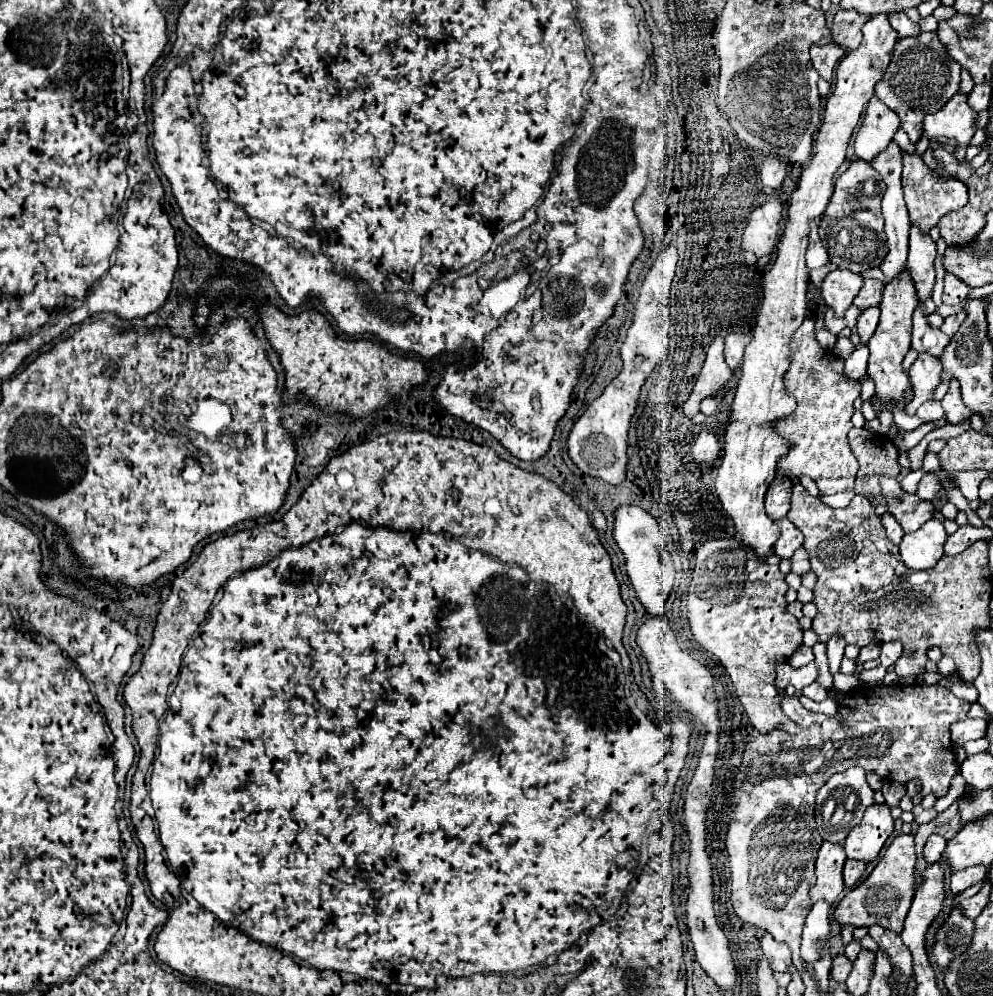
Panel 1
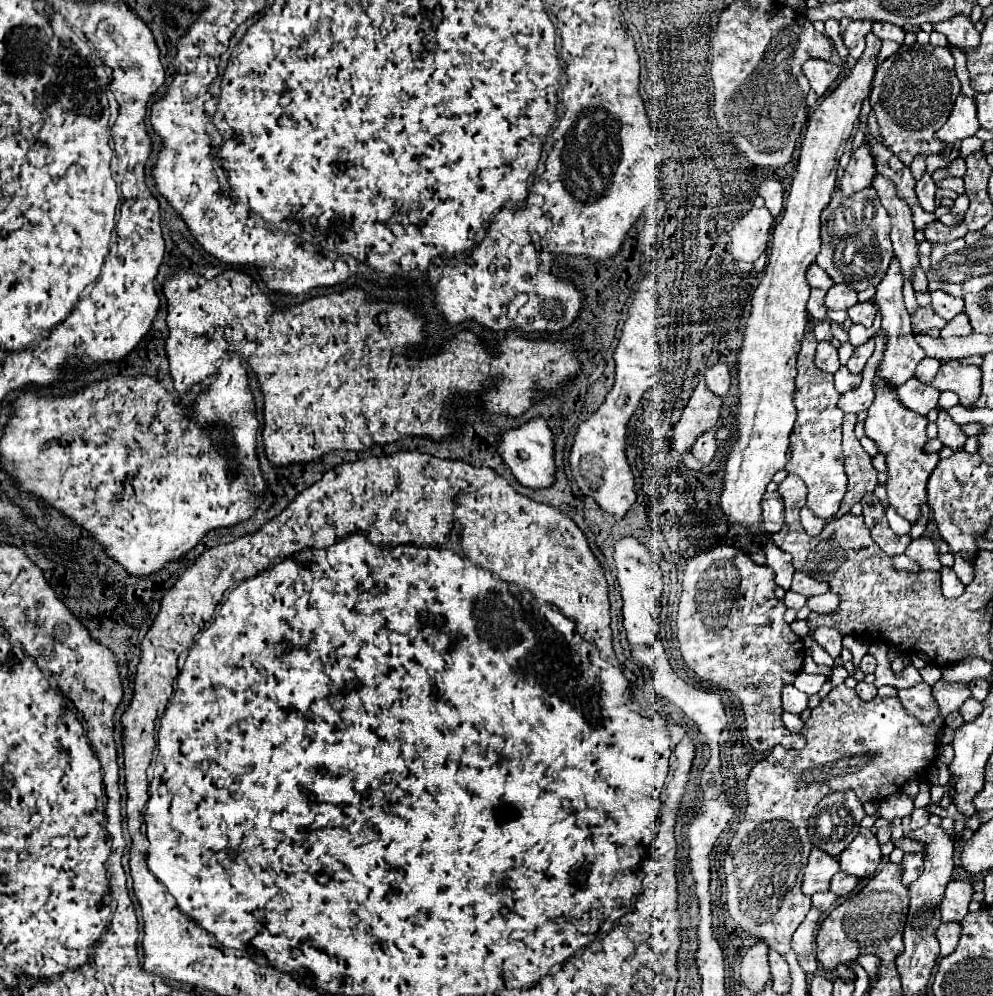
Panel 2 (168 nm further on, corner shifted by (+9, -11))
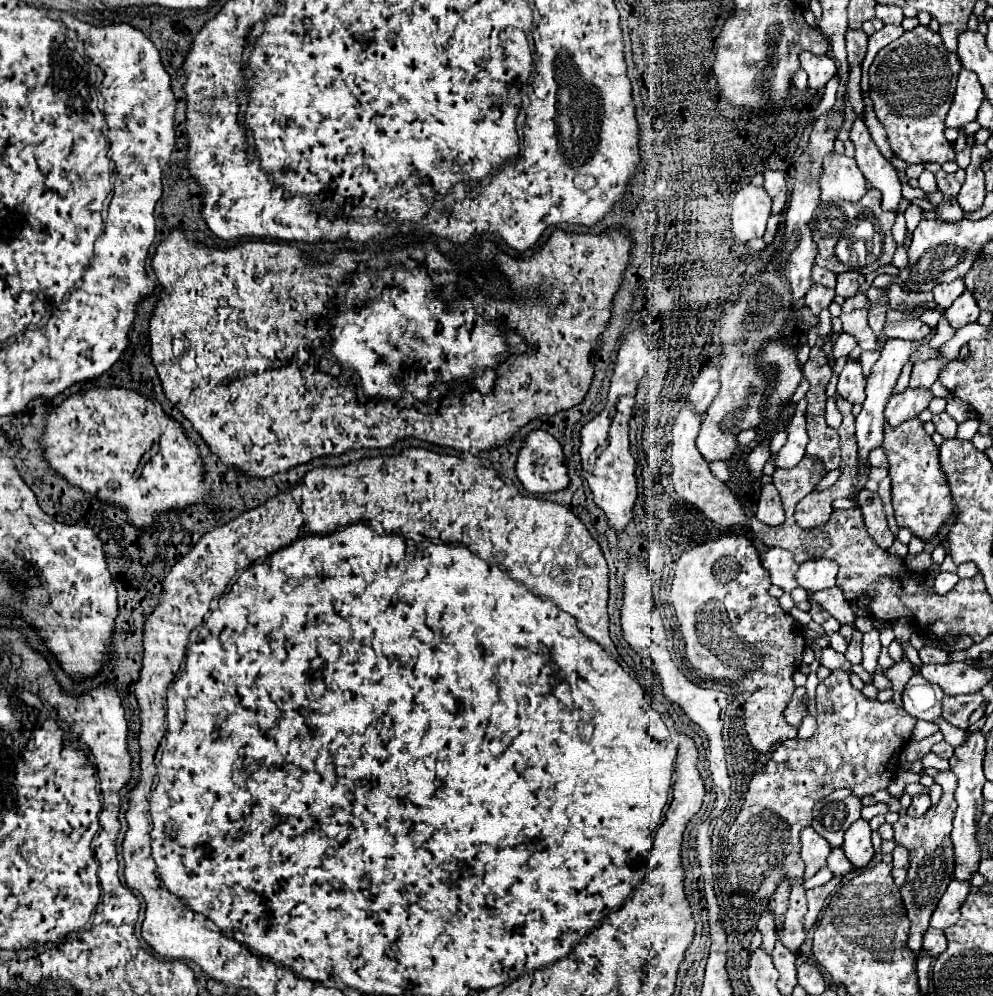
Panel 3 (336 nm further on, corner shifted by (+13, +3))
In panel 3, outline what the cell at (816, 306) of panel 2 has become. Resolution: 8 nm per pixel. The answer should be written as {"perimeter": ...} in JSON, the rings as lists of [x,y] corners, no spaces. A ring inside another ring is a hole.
{"perimeter":[[[814,284],[810,288],[810,292],[804,296],[804,304],[818,316],[824,308],[830,306],[832,298],[834,298],[834,290],[832,288],[826,288],[822,284]]]}

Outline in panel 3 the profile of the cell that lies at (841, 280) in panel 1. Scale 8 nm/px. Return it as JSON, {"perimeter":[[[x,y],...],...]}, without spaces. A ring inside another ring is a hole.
{"perimeter":[[[848,270],[848,272],[842,272],[836,276],[836,294],[848,298],[848,296],[854,296],[860,288],[860,284],[864,282],[864,276],[856,270]]]}

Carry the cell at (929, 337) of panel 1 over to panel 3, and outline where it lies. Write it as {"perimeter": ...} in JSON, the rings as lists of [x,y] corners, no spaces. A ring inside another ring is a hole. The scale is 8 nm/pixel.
{"perimeter":[[[897,214],[895,223],[892,227],[892,236],[897,246],[904,243],[906,238],[906,221],[903,214]]]}

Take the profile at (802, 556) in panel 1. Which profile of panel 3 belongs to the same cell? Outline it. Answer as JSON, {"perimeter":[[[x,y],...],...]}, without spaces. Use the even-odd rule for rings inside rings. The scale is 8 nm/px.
{"perimeter":[[[810,560],[798,566],[796,570],[796,582],[798,586],[816,592],[824,588],[832,588],[836,582],[838,566],[832,564],[832,560]]]}

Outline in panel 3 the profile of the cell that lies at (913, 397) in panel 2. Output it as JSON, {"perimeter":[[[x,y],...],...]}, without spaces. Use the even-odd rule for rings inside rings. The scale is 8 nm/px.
{"perimeter":[[[906,388],[904,392],[892,394],[892,400],[888,400],[886,404],[886,418],[892,426],[918,416],[932,400],[932,390],[926,388]]]}

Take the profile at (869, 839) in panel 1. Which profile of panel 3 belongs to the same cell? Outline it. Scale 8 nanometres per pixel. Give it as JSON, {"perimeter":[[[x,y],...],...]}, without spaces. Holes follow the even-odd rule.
{"perimeter":[[[856,820],[844,836],[844,844],[842,850],[846,854],[846,858],[856,866],[856,868],[864,868],[868,866],[868,862],[874,856],[874,848],[870,842],[870,826],[866,820]]]}

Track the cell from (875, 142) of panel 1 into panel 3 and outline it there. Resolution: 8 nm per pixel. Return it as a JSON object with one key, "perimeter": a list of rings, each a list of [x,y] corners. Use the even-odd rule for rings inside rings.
{"perimeter":[[[832,154],[824,160],[824,174],[820,178],[820,200],[860,200],[866,192],[866,180],[856,166],[854,158]]]}

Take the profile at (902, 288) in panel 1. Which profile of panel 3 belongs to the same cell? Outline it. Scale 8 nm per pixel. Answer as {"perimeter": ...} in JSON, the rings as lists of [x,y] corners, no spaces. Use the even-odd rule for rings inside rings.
{"perimeter":[[[914,416],[912,420],[906,420],[896,428],[892,428],[888,420],[884,420],[882,450],[888,458],[888,476],[892,480],[892,504],[898,526],[908,526],[914,536],[930,540],[954,510],[946,476],[940,470],[936,444],[924,432],[920,418]]]}

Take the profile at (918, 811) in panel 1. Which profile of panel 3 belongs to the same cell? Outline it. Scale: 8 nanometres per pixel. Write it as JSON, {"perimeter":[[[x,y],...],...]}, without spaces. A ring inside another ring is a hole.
{"perimeter":[[[920,794],[920,796],[912,796],[912,804],[910,804],[910,808],[906,810],[908,812],[908,816],[924,816],[924,812],[928,812],[928,808],[930,808],[932,804],[930,804],[930,796],[928,794]]]}

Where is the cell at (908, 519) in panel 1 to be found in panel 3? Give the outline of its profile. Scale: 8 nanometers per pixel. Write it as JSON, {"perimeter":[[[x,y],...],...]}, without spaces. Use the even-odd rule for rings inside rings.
{"perimeter":[[[862,488],[858,492],[858,506],[862,510],[862,516],[864,516],[864,524],[866,524],[868,534],[876,540],[876,544],[880,548],[884,548],[884,550],[890,548],[892,542],[896,540],[896,536],[888,528],[888,522],[886,522],[886,514],[884,514],[880,496],[876,492],[870,492],[870,490]]]}

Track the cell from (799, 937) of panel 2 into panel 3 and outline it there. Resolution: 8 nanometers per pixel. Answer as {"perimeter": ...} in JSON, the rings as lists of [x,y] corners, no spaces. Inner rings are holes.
{"perimeter":[[[834,876],[828,884],[824,886],[818,886],[818,888],[812,888],[812,890],[806,890],[806,898],[808,898],[808,912],[804,916],[804,932],[808,934],[812,930],[812,926],[816,924],[818,916],[820,916],[820,910],[824,906],[824,900],[832,894],[832,890],[840,884],[840,876]]]}

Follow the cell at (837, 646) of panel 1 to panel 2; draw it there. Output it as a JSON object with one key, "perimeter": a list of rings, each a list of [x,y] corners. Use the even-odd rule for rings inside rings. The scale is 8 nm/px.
{"perimeter":[[[820,626],[818,630],[812,632],[812,638],[832,656],[838,658],[840,650],[842,650],[842,634],[836,628],[824,628]]]}

